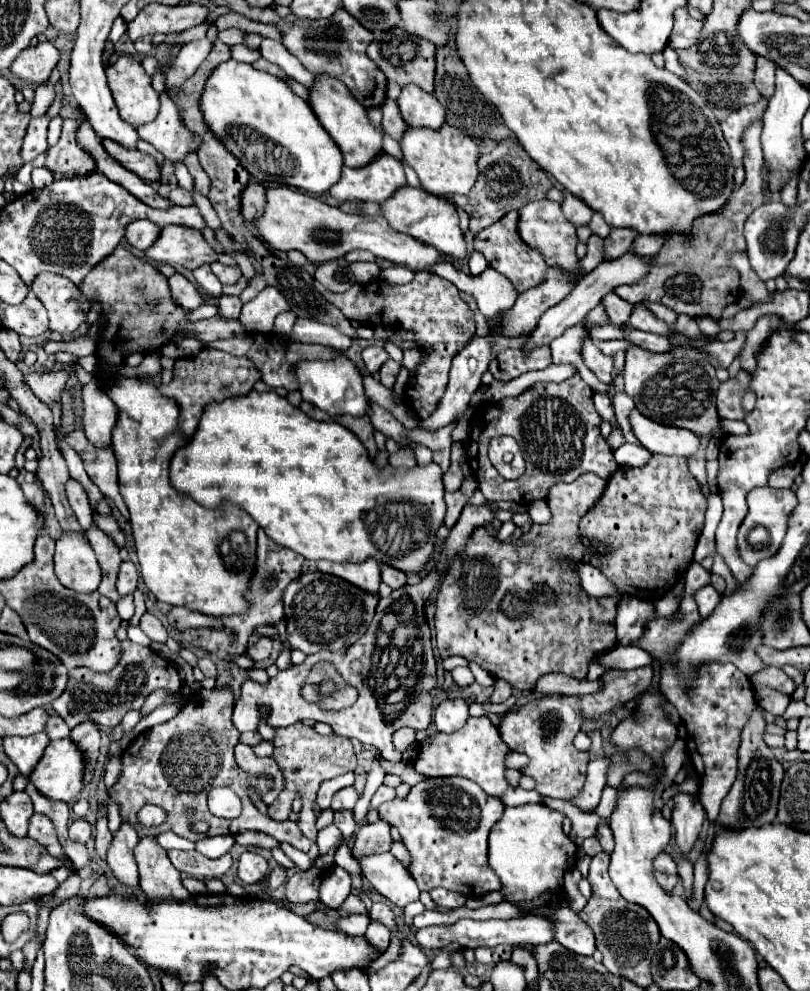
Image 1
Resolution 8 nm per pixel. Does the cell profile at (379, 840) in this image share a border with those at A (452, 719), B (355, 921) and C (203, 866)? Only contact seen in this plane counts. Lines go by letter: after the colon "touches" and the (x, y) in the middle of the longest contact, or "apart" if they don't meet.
A: apart
B: apart
C: apart

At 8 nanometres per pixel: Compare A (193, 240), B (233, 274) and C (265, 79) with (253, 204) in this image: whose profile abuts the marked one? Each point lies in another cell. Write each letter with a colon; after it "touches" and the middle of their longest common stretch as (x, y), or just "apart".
A: apart
B: apart
C: touches (258, 181)

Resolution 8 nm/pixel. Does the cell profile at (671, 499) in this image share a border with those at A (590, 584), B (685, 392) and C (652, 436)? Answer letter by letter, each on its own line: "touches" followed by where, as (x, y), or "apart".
A: touches (603, 574)
B: apart
C: touches (669, 455)

